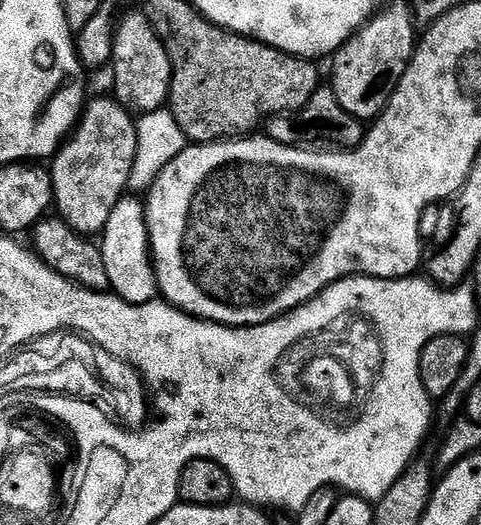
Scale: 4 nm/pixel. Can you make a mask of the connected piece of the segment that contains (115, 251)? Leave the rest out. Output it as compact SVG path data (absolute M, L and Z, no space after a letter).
M122 196L111 211L99 237L103 263L107 269L109 289L132 305L145 305L158 296L157 279L151 262L149 237L145 227L145 214L140 200Z

